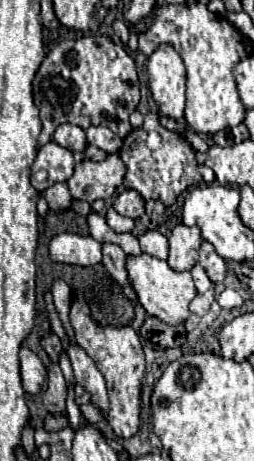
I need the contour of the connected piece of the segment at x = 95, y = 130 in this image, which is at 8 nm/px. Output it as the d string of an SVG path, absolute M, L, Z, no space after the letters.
M91 125L87 129L87 141L89 141L89 145L95 145L105 153L117 153L123 143L119 135L115 135L109 127L101 127L101 125L99 127Z

